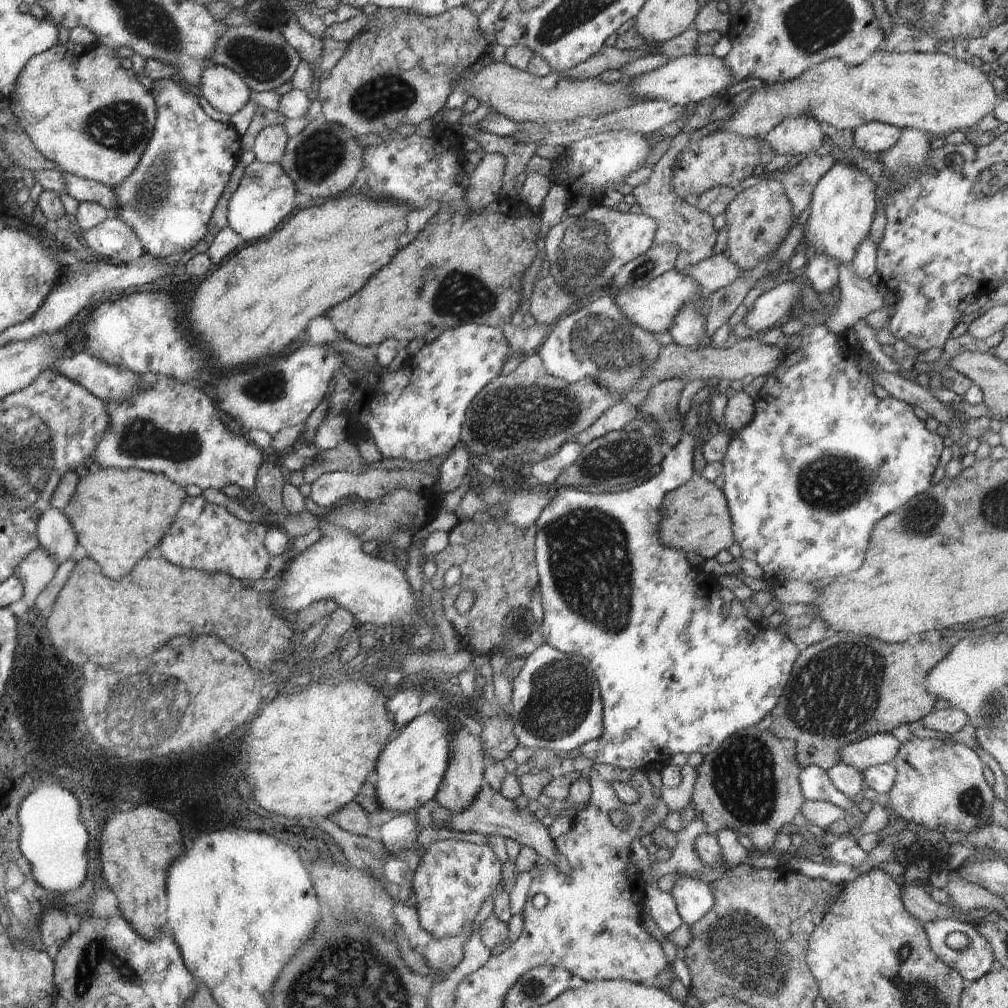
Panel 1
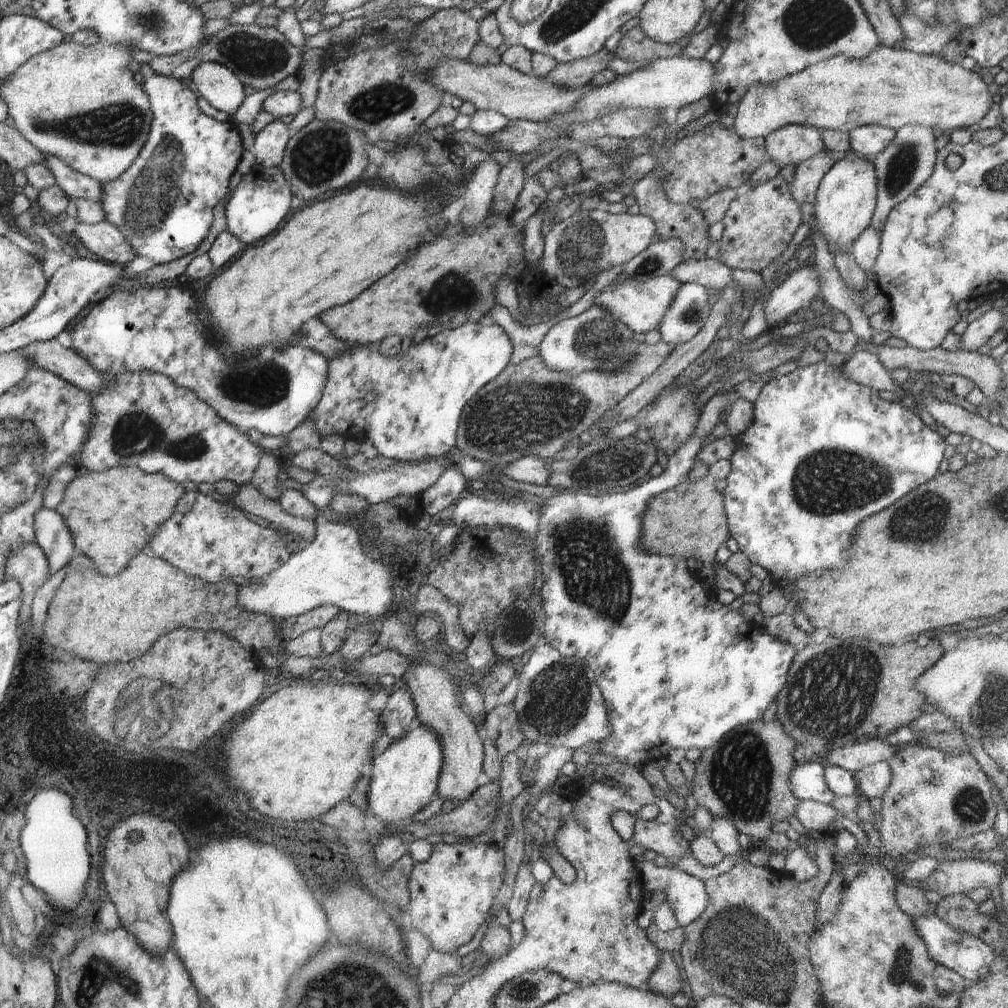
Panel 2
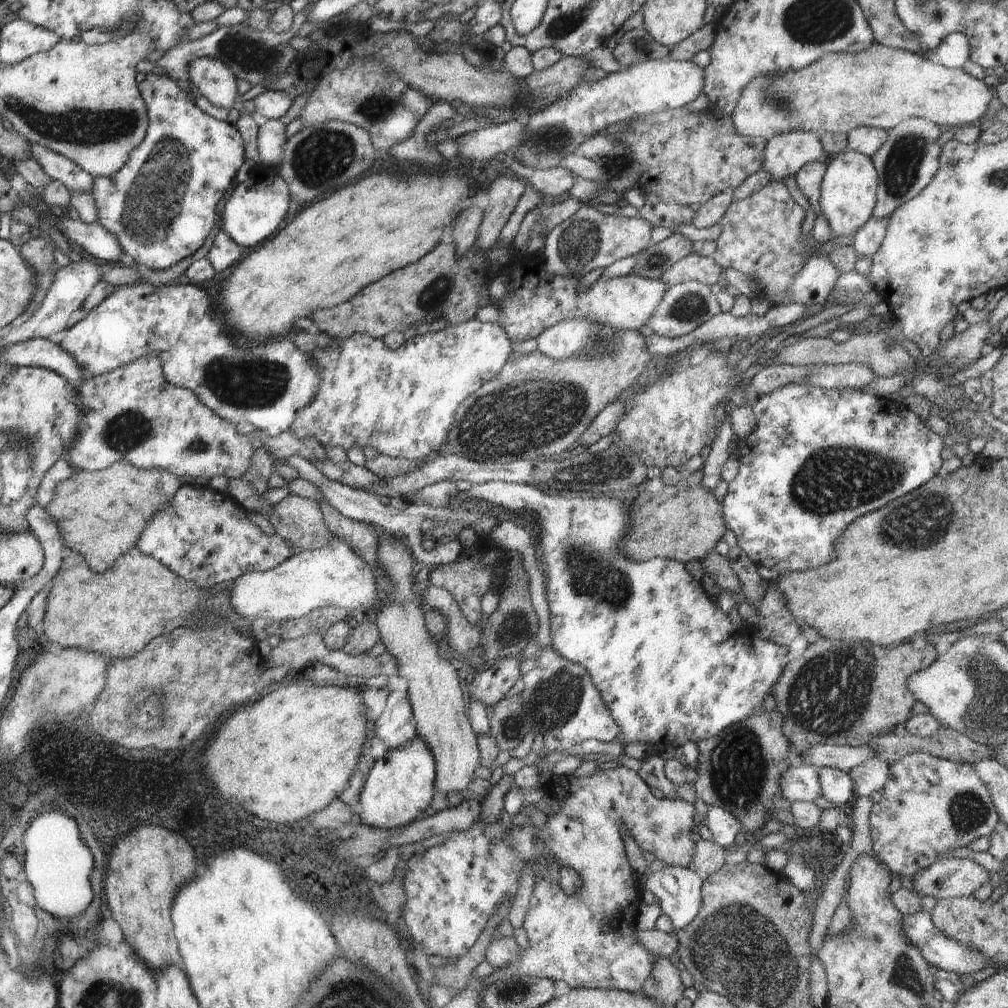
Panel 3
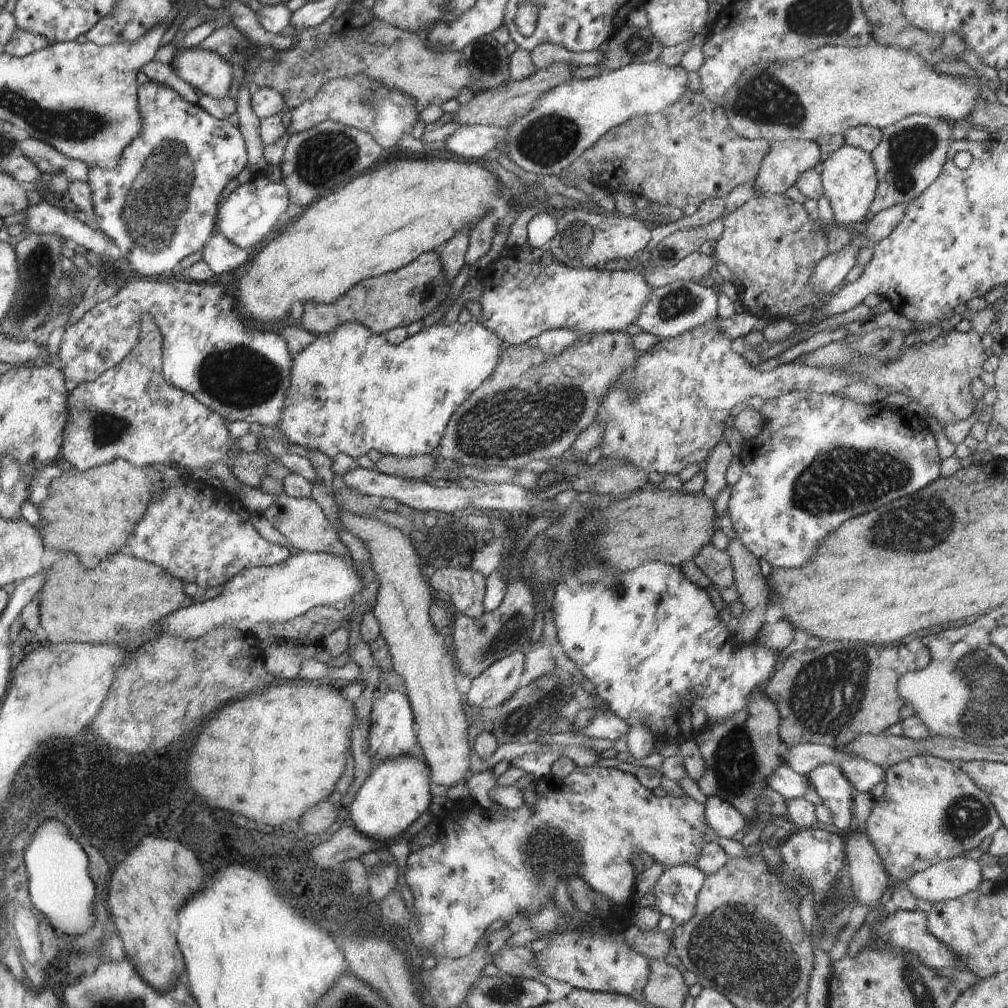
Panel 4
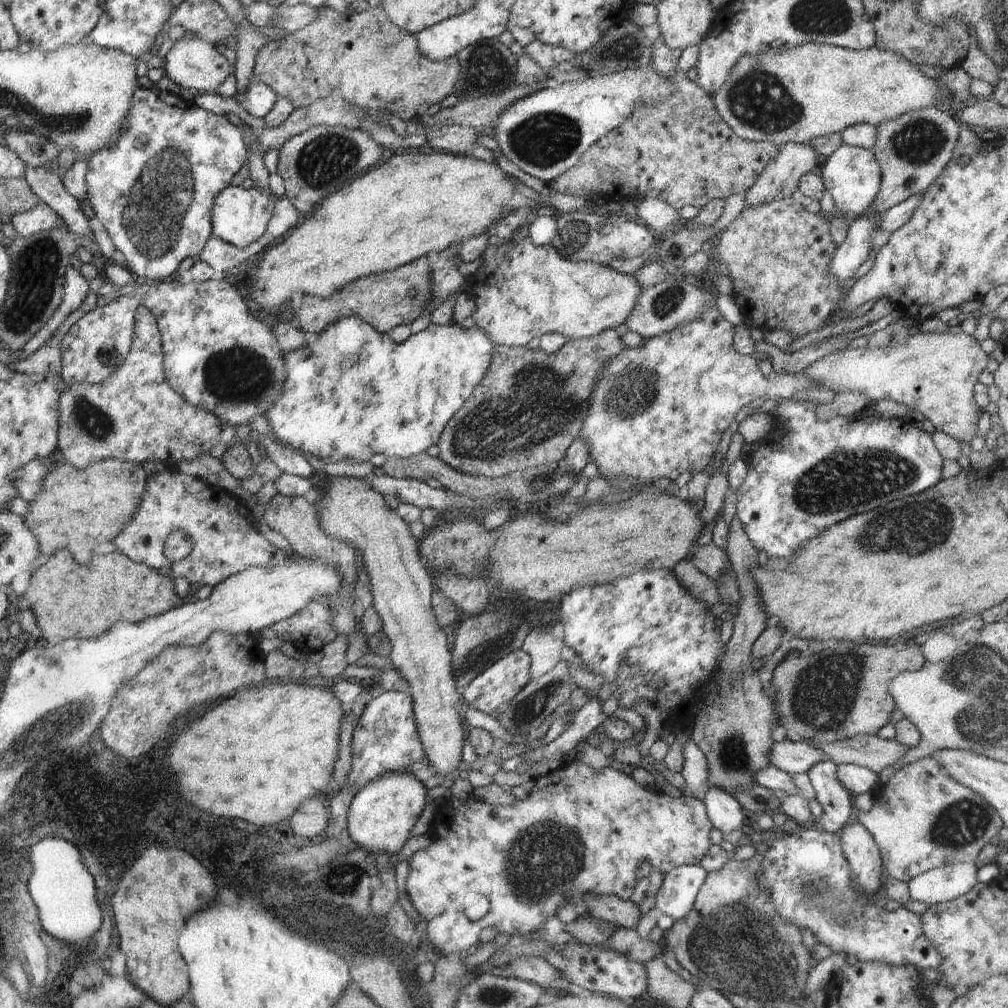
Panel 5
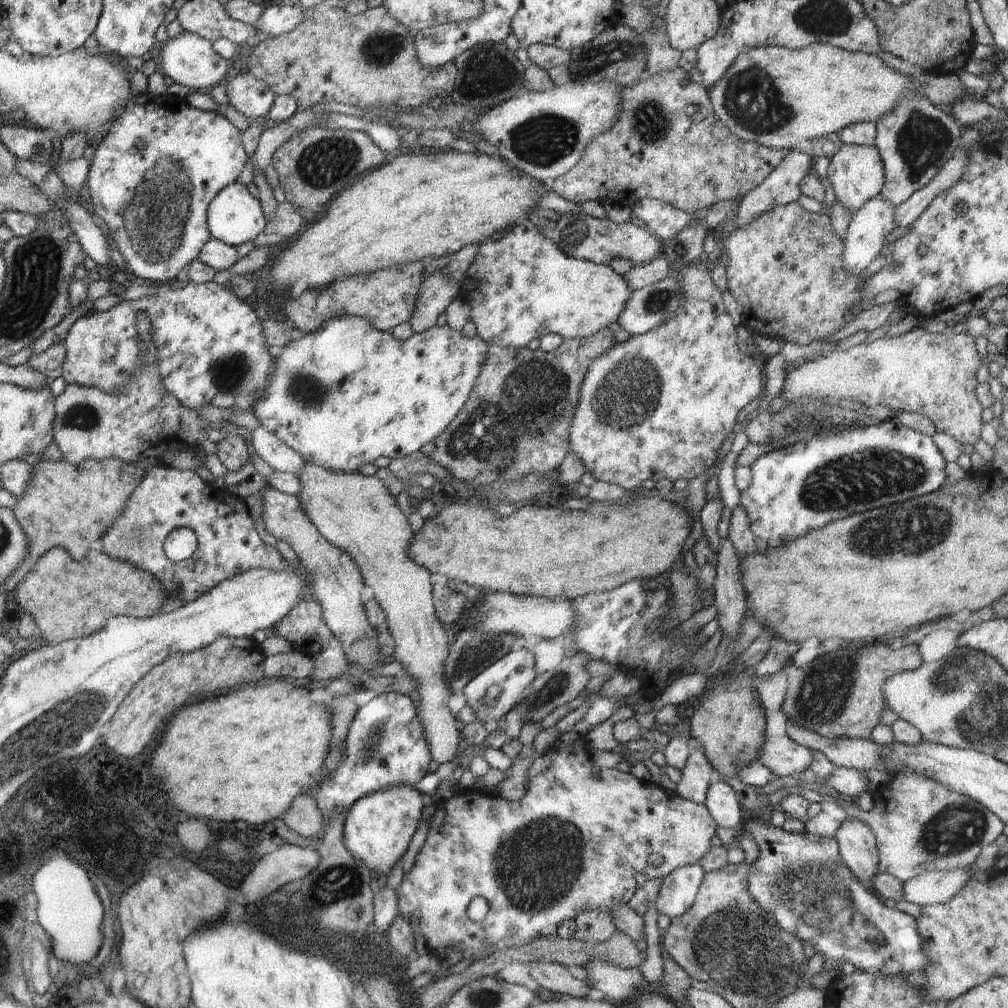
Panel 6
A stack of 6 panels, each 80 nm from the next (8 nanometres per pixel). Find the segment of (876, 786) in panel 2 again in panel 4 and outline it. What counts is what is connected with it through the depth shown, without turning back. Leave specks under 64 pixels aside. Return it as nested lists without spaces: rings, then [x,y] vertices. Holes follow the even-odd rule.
[[[850,759],[839,766],[842,776],[853,786],[854,792],[869,793],[884,778],[885,769],[862,759]]]

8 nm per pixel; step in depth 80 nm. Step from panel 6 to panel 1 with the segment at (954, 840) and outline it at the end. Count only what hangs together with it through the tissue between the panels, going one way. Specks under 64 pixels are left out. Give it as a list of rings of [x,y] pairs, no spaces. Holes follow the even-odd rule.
[[[912,736],[908,742],[901,744],[894,762],[891,763],[896,770],[894,786],[887,793],[888,806],[894,810],[892,814],[908,820],[910,827],[920,824],[930,830],[942,832],[970,832],[984,826],[992,814],[992,800],[995,798],[992,787],[988,786],[983,772],[985,763],[978,754],[960,742],[951,739],[926,739]]]

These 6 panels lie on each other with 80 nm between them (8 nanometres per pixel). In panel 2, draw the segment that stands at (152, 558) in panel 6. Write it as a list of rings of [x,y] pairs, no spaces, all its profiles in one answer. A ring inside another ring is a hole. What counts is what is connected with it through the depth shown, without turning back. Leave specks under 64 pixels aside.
[[[200,491],[182,494],[172,517],[154,530],[146,547],[142,553],[154,554],[186,576],[196,576],[206,582],[238,576],[260,579],[278,570],[291,556],[286,540],[273,528],[258,526],[239,509],[217,502]]]

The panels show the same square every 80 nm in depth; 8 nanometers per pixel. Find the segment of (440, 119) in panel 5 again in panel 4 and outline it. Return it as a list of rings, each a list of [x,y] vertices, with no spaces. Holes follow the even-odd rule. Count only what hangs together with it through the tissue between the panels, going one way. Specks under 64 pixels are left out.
[[[552,65],[545,71],[537,70],[532,77],[523,81],[508,81],[504,86],[482,91],[463,105],[453,105],[450,109],[451,122],[460,125],[486,125],[487,127],[505,127],[516,117],[526,114],[539,96],[559,84],[571,81],[569,68],[566,65]]]

